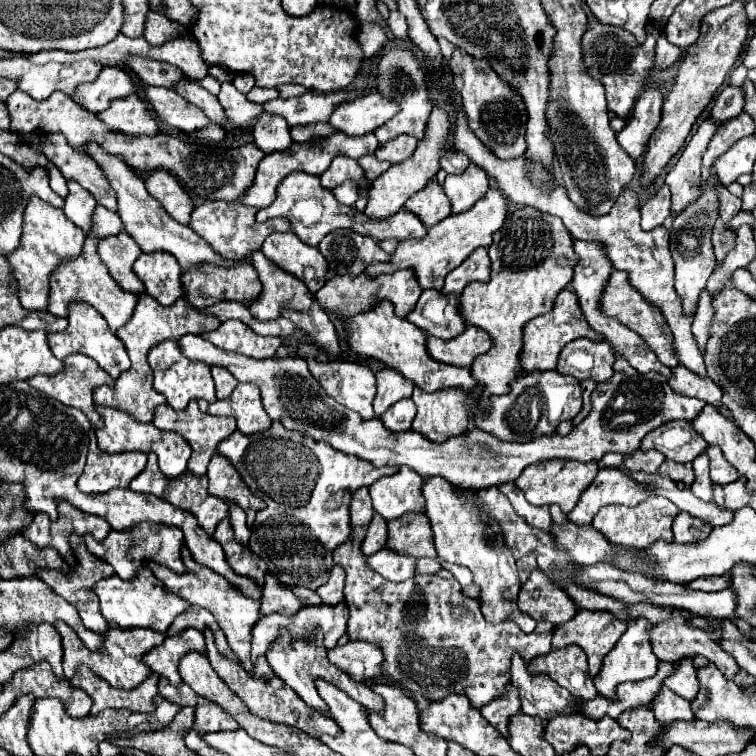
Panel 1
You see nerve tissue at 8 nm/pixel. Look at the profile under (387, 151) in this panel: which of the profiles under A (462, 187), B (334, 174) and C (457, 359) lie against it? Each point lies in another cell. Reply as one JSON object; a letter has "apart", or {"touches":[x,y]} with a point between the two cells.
{"A":"apart","B":"apart","C":"apart"}

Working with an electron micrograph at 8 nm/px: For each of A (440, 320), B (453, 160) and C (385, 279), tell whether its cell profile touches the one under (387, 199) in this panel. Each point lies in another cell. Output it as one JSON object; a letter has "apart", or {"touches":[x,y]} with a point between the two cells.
{"A":"apart","B":{"touches":[440,157]},"C":"apart"}

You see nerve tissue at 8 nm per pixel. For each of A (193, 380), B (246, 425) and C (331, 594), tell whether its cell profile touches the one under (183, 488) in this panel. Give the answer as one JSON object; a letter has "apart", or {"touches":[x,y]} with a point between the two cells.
{"A":"apart","B":"apart","C":"apart"}

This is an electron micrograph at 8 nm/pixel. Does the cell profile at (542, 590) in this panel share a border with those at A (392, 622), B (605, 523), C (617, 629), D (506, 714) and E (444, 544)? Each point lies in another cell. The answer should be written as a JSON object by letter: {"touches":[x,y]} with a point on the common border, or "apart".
{"A":{"touches":[547,620]},"B":"apart","C":{"touches":[568,620]},"D":"apart","E":{"touches":[520,610]}}

